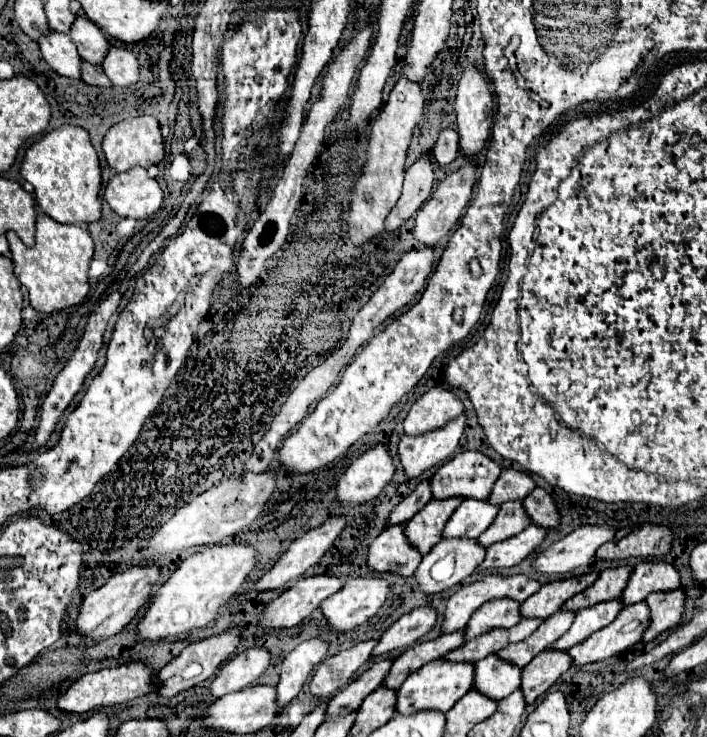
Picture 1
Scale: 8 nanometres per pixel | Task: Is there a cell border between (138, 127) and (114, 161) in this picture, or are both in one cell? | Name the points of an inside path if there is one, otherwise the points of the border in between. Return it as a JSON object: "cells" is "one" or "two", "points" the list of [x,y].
{"cells":"one","points":[[112,159]]}

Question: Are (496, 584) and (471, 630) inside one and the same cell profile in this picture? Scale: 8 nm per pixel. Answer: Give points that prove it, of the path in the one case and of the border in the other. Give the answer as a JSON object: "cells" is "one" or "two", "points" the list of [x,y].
{"cells":"two","points":[[463,630],[469,623],[470,617],[488,601],[508,598],[521,604]]}

